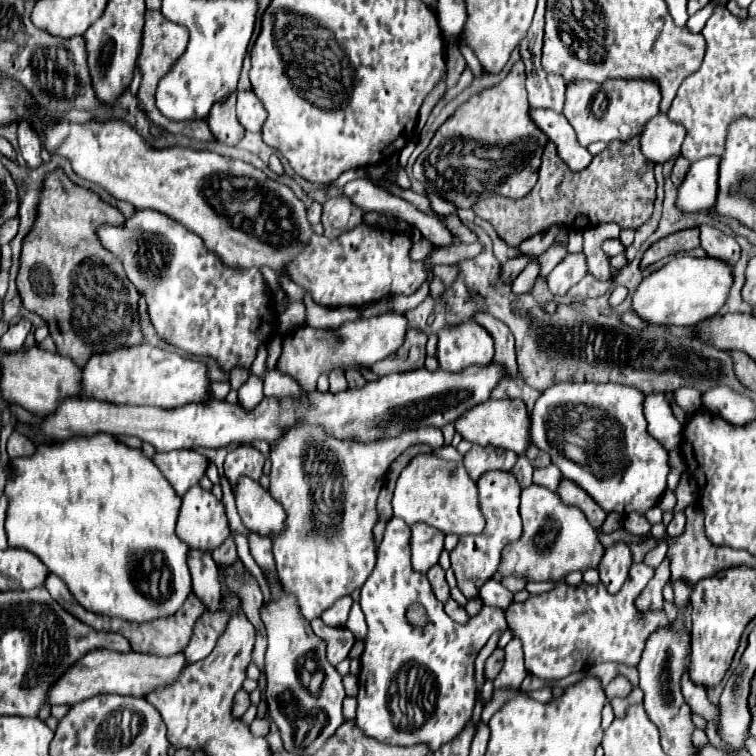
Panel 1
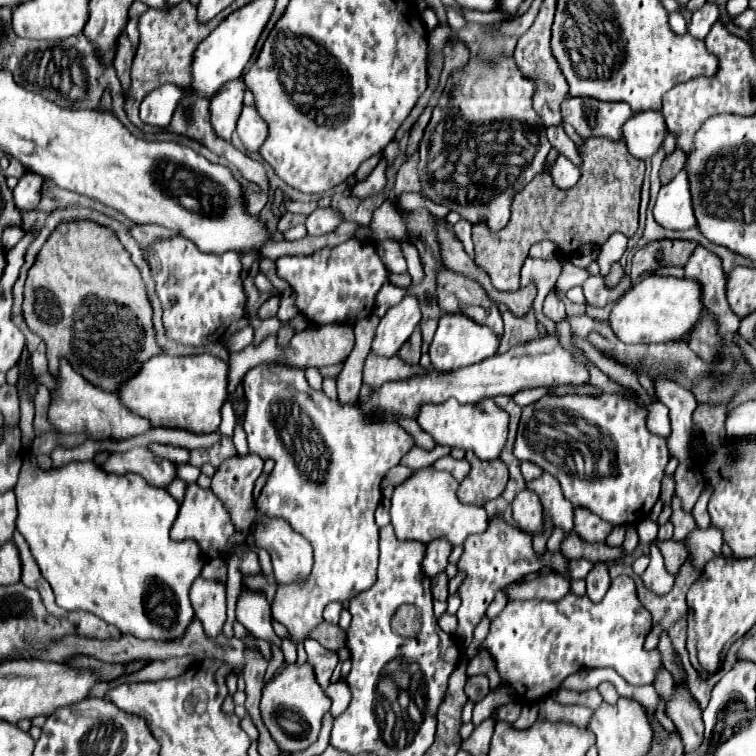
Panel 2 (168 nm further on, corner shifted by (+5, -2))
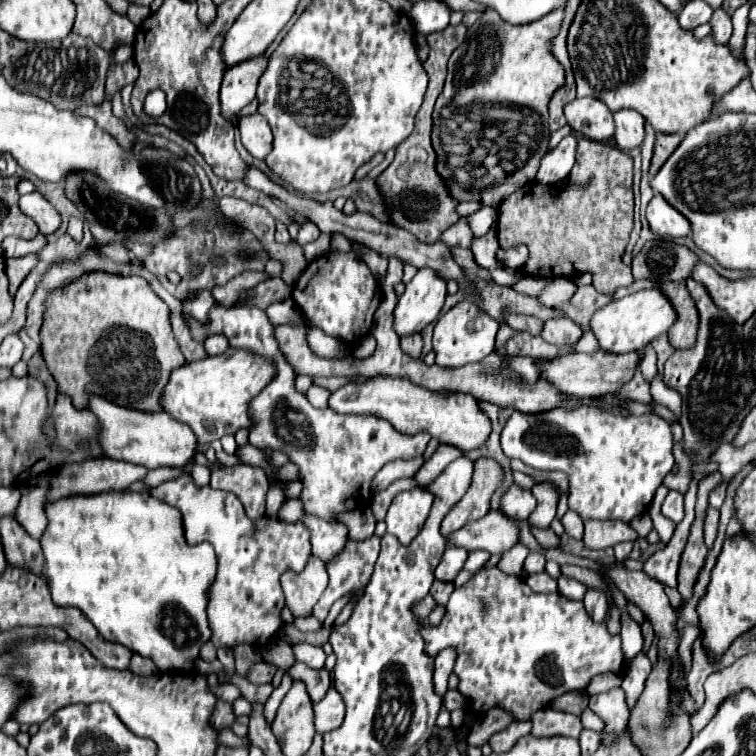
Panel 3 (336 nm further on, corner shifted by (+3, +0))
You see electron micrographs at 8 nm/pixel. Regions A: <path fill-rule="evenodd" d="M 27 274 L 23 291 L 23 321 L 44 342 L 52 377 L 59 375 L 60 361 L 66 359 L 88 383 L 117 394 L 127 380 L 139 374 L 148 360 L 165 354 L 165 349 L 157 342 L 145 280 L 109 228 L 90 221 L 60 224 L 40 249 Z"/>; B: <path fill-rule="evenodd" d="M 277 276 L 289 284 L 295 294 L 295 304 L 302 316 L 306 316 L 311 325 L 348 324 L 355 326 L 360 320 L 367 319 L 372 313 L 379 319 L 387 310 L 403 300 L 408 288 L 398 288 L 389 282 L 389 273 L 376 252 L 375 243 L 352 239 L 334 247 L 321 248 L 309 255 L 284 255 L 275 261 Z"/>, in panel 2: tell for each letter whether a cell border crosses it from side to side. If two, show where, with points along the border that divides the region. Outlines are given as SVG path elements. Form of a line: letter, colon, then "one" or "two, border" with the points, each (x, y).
A: one
B: two, border (388, 281), (375, 294), (373, 312)

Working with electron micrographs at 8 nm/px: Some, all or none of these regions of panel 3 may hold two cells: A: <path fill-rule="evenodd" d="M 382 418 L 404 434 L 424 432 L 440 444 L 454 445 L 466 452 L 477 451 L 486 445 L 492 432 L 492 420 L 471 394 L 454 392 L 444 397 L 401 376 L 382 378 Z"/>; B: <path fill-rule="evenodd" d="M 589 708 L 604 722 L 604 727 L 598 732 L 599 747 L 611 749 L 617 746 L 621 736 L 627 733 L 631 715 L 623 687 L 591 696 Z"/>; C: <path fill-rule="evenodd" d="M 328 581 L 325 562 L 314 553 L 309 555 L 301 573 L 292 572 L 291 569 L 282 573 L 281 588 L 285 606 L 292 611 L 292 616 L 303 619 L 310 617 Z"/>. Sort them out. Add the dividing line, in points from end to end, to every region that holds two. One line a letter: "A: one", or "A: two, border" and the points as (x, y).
A: one
B: one
C: one

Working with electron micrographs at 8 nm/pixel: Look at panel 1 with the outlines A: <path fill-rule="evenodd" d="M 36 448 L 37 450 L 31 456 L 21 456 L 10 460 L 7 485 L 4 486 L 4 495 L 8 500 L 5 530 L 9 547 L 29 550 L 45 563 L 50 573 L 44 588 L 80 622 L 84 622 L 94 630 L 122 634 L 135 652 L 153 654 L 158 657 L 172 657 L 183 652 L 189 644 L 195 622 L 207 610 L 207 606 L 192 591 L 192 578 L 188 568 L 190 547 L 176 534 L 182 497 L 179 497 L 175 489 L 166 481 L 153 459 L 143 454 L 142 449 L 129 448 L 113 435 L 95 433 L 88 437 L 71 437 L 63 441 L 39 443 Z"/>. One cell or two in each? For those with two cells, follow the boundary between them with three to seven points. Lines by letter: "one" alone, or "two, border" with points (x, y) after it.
A: two, border (50, 573), (54, 573), (86, 609), (138, 622), (172, 613), (191, 590)

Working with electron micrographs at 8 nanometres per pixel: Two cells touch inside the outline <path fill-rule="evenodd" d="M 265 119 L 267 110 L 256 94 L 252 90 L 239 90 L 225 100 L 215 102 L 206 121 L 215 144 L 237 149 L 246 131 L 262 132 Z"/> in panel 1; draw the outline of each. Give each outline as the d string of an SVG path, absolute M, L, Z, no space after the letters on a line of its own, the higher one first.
M239 90L236 91L236 115L245 131L258 133L262 132L267 110L252 90Z
M236 93L225 100L215 102L206 121L215 144L220 143L231 149L237 149L237 144L245 137L245 127L241 125L236 115Z

